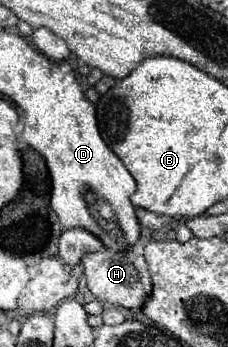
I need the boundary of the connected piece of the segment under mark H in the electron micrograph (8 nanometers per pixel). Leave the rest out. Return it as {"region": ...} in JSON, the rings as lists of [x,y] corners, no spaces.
{"region":[[[101,250],[101,252],[87,252],[81,258],[81,266],[85,272],[85,280],[87,286],[91,290],[91,294],[97,300],[109,302],[113,306],[123,306],[123,308],[139,308],[143,298],[149,294],[151,290],[151,278],[149,278],[149,270],[147,270],[147,262],[143,256],[135,254],[133,250]]]}

